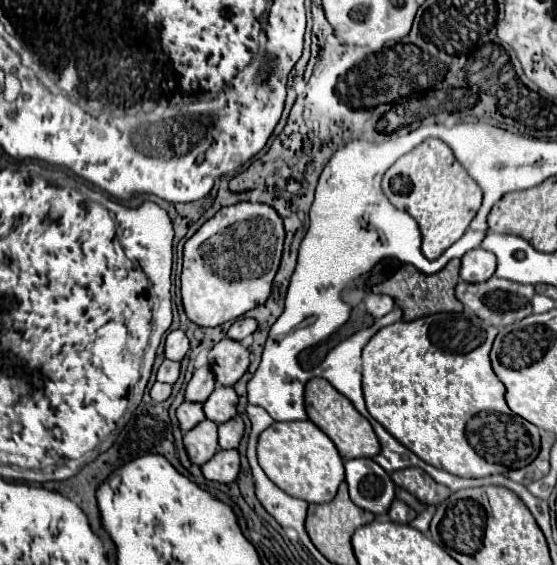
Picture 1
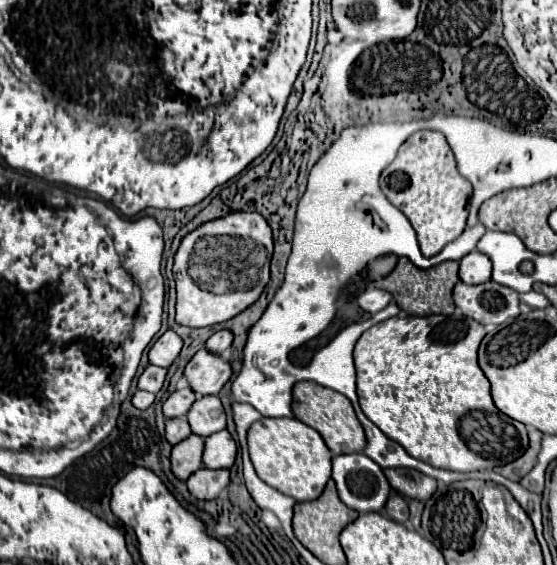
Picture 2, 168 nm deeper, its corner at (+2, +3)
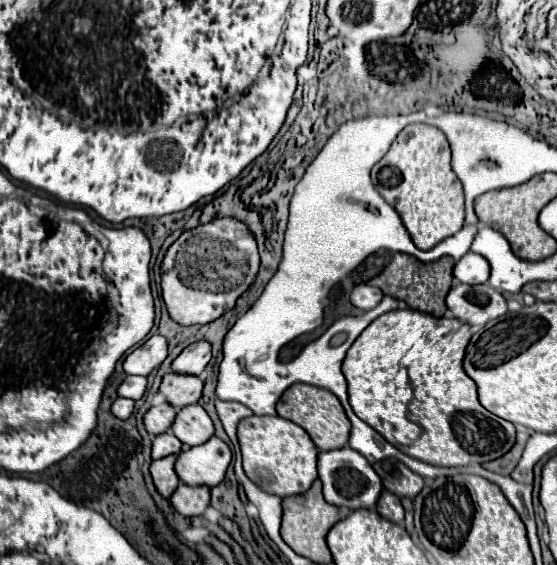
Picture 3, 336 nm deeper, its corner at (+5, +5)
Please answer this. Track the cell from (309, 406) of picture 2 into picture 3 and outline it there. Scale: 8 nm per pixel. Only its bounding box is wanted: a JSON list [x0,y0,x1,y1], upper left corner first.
[276,384,350,450]

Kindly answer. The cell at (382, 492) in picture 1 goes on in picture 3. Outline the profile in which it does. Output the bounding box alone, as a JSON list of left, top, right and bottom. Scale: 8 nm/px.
[318,446,382,510]

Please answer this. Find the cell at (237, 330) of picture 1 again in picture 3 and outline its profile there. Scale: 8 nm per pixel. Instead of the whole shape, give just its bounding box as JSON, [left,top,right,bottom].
[172,340,212,374]

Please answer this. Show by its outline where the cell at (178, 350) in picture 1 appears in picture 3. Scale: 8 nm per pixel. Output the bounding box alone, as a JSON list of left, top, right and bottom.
[124,334,168,376]

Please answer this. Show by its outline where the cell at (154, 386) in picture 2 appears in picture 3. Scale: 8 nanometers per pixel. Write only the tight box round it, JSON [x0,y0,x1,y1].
[118,376,148,400]

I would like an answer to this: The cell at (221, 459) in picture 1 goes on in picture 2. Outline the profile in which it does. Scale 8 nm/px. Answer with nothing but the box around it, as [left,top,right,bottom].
[187,468,229,500]

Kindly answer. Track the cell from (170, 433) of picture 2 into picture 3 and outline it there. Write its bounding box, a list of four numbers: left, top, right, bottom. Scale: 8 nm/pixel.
[152,430,182,460]

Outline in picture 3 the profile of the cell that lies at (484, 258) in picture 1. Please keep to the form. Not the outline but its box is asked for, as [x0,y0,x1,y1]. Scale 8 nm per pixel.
[454,252,490,284]

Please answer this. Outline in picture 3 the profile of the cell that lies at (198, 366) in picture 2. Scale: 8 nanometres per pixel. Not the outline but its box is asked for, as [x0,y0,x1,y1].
[160,372,204,408]

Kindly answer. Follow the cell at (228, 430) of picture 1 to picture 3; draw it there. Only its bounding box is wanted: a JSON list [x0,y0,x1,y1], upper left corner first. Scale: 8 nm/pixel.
[176,436,232,486]

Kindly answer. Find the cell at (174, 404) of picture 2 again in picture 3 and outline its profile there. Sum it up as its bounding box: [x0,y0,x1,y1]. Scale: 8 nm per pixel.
[144,402,176,434]

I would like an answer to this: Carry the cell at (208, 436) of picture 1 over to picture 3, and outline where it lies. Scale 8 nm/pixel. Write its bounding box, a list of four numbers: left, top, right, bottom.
[150,452,180,498]

